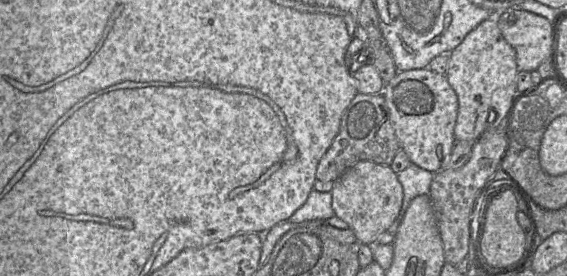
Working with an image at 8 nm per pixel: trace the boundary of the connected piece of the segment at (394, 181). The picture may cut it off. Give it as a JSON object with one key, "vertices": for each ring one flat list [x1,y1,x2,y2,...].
{"vertices":[[369,160,358,161,346,169,335,182,331,192,335,215,349,225,358,243,366,245,377,244,378,237,398,217,403,203,403,187,397,173,390,165]]}

